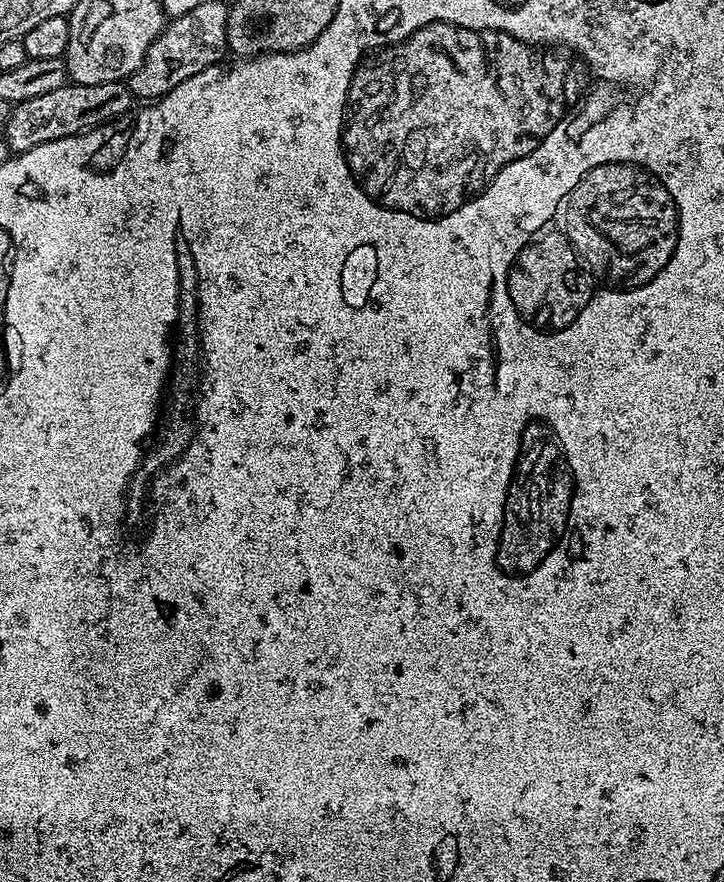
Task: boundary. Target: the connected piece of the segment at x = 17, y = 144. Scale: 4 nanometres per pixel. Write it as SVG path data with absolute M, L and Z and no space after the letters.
M123 80L98 82L94 86L69 82L58 86L58 90L50 90L50 94L38 94L38 98L26 98L26 102L15 105L2 136L9 149L19 154L58 138L70 138L101 124L111 124L121 116L129 115L133 111L132 104L132 91Z

